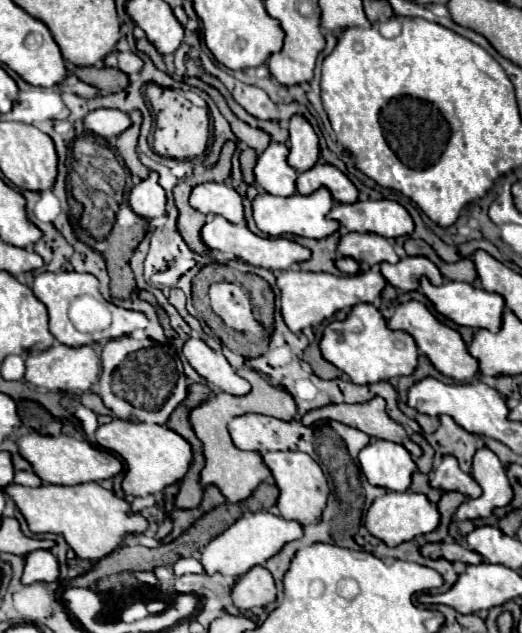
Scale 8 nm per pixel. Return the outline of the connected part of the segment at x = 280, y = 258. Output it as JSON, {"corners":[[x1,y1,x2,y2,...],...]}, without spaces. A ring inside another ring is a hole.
{"corners":[[212,215,208,217,206,225,202,227,200,231,200,239,202,243,210,249,210,251,222,251,222,253,232,253,234,257,250,263,250,265,256,265,256,267,264,267,264,269,270,269,270,271,284,271,304,259,308,259,310,251,306,247,300,247,296,241,290,241,286,237,260,237,260,235,254,235,244,223,230,223,226,221,224,217,220,215]]}

